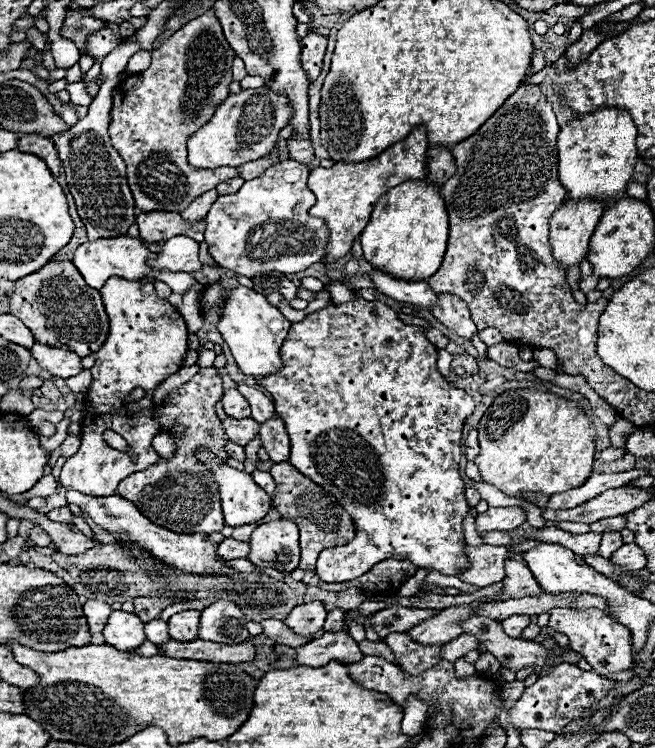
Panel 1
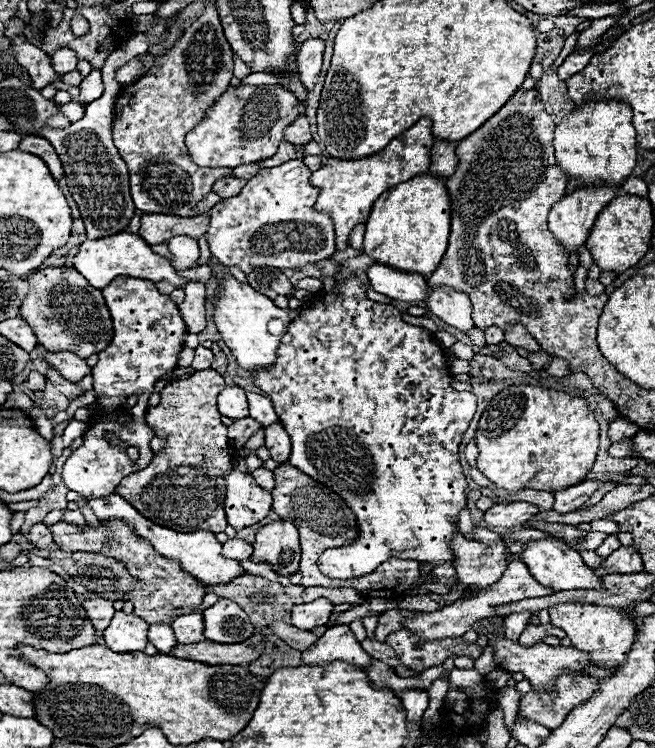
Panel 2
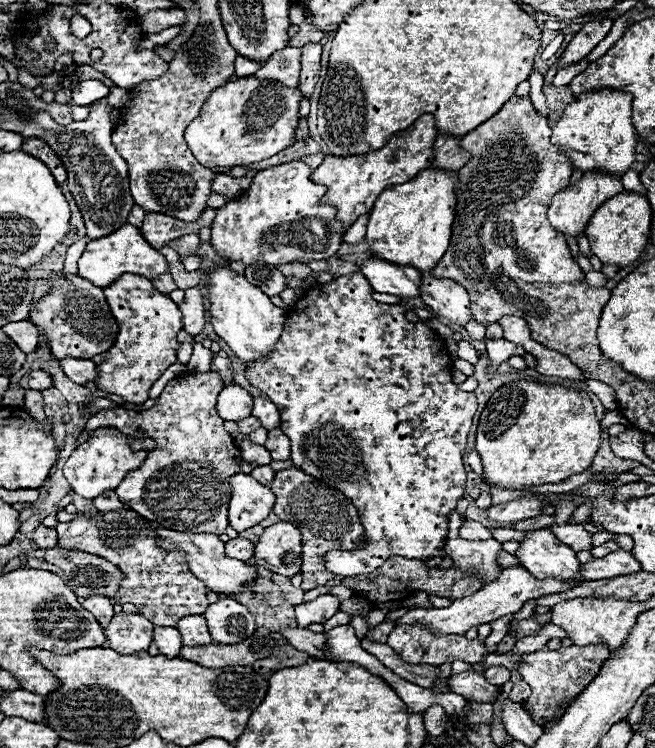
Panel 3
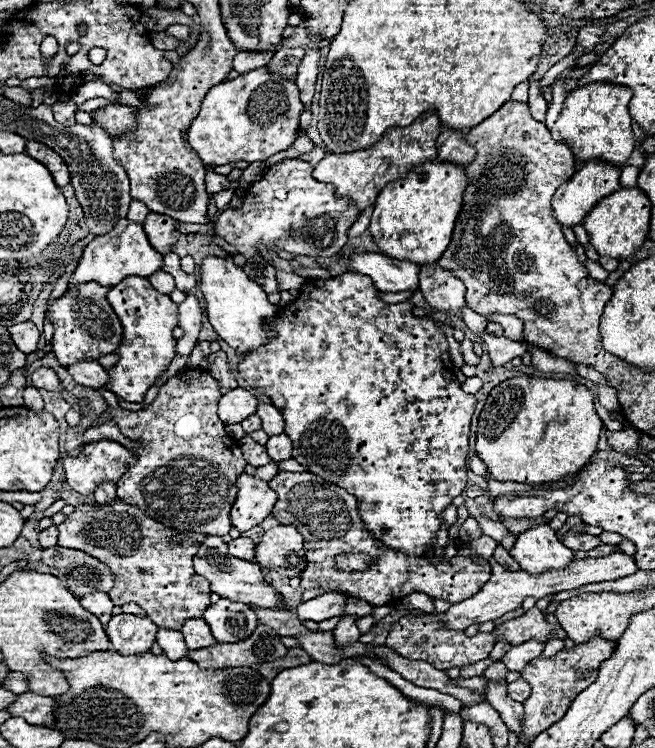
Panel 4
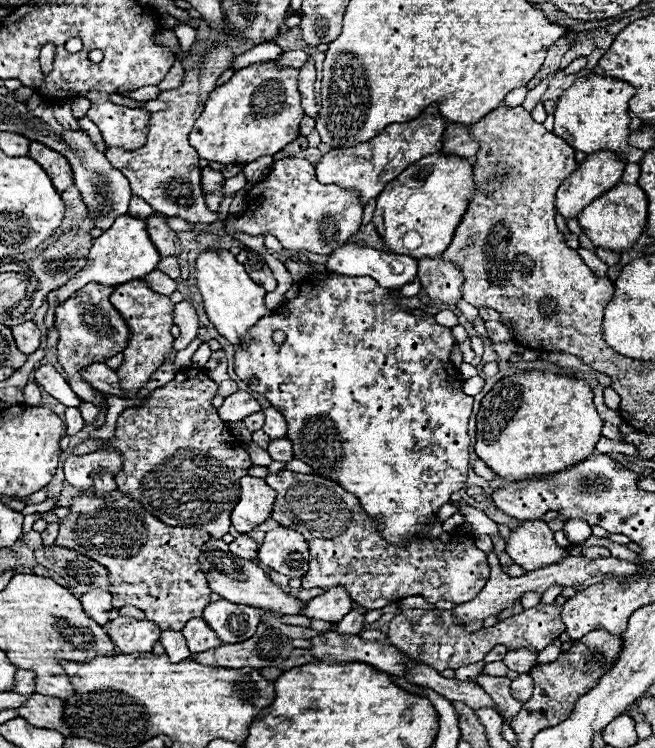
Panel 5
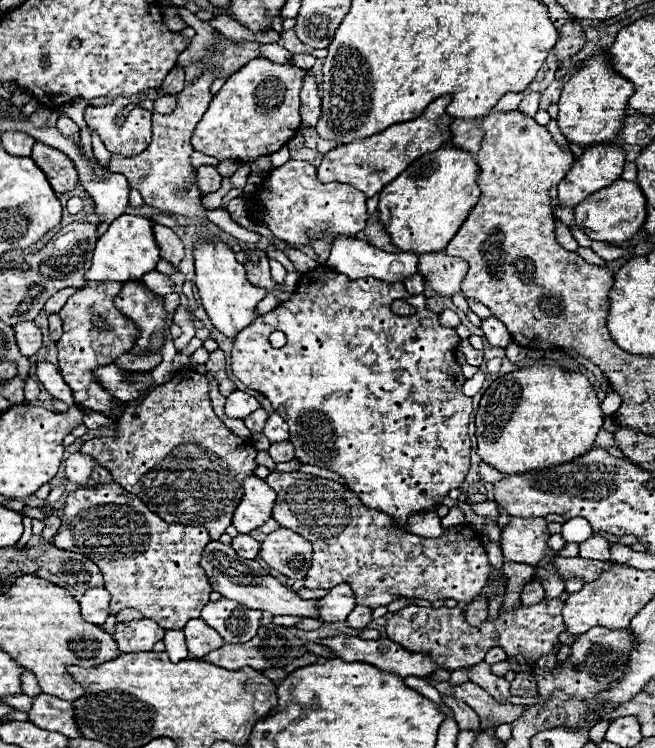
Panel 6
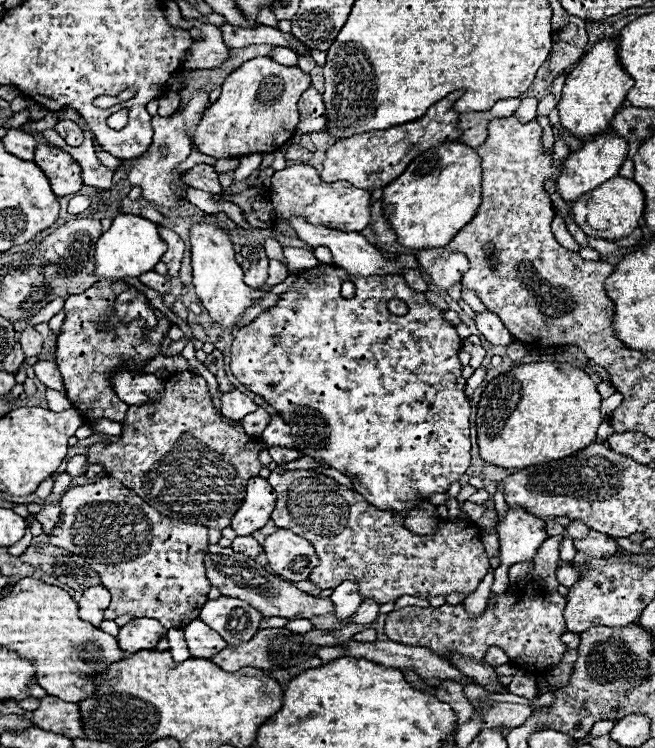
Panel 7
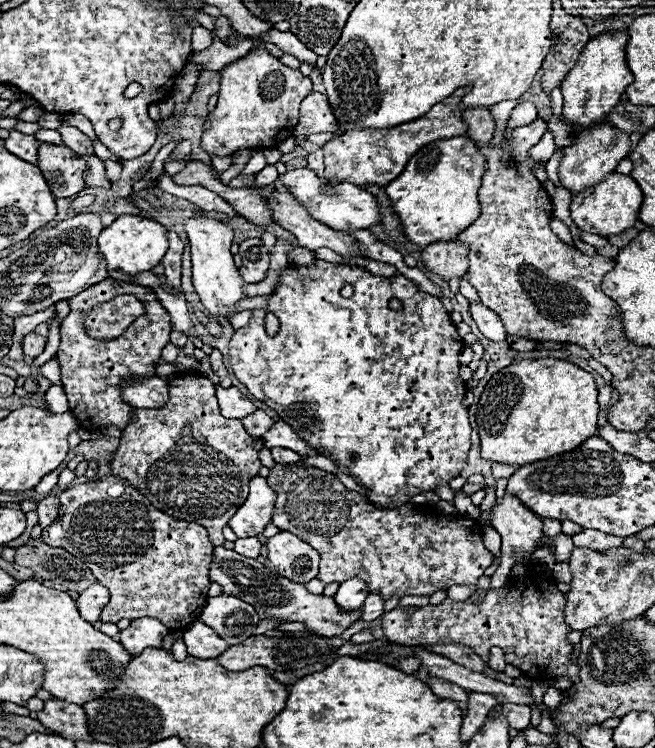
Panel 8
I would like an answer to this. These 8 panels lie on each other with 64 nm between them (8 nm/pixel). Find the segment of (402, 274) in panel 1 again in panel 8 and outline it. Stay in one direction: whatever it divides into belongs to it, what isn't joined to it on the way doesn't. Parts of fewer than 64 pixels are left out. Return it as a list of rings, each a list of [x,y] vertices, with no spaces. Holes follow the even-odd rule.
[[[468,136],[436,140],[422,146],[406,164],[404,172],[386,186],[406,236],[418,246],[456,238],[480,214],[478,190],[486,174],[486,158]]]

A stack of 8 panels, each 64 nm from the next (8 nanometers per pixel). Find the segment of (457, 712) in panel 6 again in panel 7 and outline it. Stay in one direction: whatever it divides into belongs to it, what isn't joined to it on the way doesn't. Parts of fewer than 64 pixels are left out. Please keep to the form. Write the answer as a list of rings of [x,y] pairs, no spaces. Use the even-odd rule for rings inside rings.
[[[442,680],[436,686],[436,698],[442,702],[452,704],[454,712],[458,714],[458,724],[464,724],[470,720],[470,716],[474,714],[472,704],[468,704],[468,698],[464,696],[464,686],[456,684],[452,680]]]

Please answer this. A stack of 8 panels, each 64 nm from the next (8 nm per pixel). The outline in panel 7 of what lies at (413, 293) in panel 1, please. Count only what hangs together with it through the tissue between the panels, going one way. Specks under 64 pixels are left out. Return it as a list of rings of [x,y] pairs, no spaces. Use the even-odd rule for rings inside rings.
[[[292,216],[292,220],[288,220],[288,224],[296,230],[298,238],[302,242],[306,242],[308,246],[312,246],[312,248],[326,246],[333,256],[333,264],[344,268],[348,274],[354,274],[354,276],[380,276],[380,274],[400,274],[402,268],[412,268],[412,270],[418,268],[416,256],[402,254],[396,260],[388,260],[372,244],[368,244],[362,234],[356,234],[356,232],[336,232],[332,228],[310,224],[302,216]]]

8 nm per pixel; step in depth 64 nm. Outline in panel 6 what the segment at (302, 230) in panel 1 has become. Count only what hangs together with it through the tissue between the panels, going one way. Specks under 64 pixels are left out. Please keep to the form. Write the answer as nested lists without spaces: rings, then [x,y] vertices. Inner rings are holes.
[[[288,160],[280,168],[274,168],[268,176],[268,182],[264,182],[262,188],[254,194],[254,200],[266,210],[260,226],[268,228],[276,238],[292,246],[310,244],[316,250],[320,262],[328,260],[328,240],[332,240],[332,236],[350,236],[366,228],[366,194],[348,184],[322,184],[316,178],[316,168],[304,160]],[[304,230],[326,232],[326,238],[324,242],[310,242]]]

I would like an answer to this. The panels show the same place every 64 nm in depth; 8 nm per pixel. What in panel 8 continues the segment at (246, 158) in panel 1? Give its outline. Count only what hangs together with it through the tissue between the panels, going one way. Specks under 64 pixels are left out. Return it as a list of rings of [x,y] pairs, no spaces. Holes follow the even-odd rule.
[[[252,50],[236,62],[230,62],[220,70],[220,92],[218,104],[210,112],[210,122],[202,134],[202,148],[208,154],[228,156],[244,148],[274,148],[282,140],[292,134],[292,128],[298,124],[298,108],[304,96],[312,92],[310,78],[302,76],[300,70],[292,70],[280,62],[280,58],[272,56],[266,50]]]

